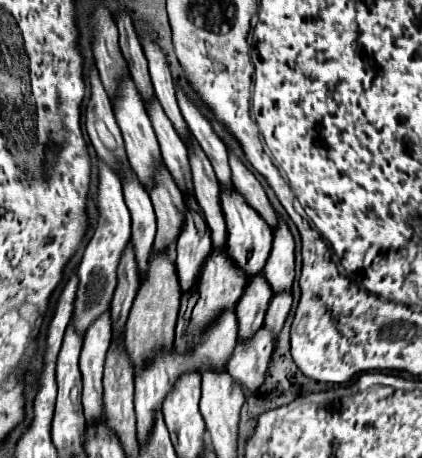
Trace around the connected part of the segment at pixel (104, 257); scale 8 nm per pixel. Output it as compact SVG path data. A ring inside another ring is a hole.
M99 160L99 222L93 232L93 238L89 240L83 262L79 266L79 290L75 300L75 312L73 322L79 334L85 334L89 324L111 304L115 286L117 286L117 266L123 248L131 240L131 214L123 198L123 182L119 174L103 160Z

